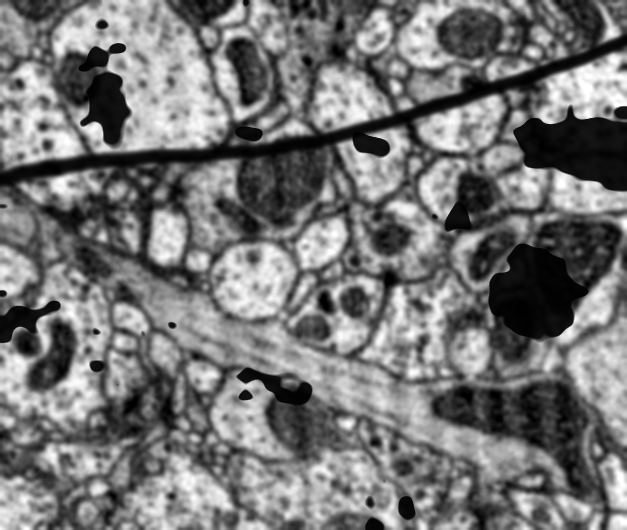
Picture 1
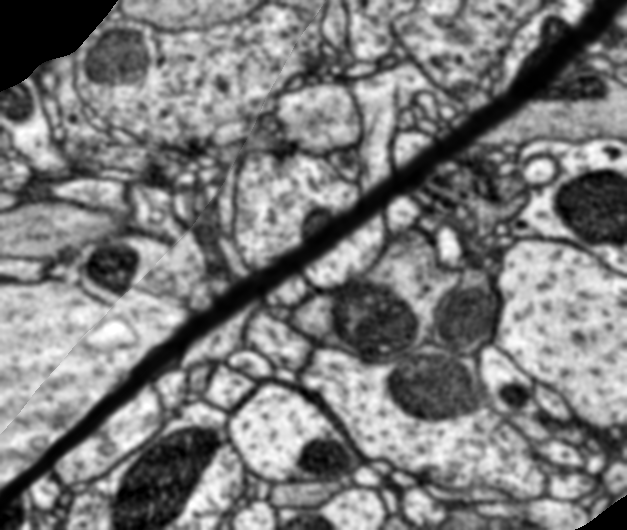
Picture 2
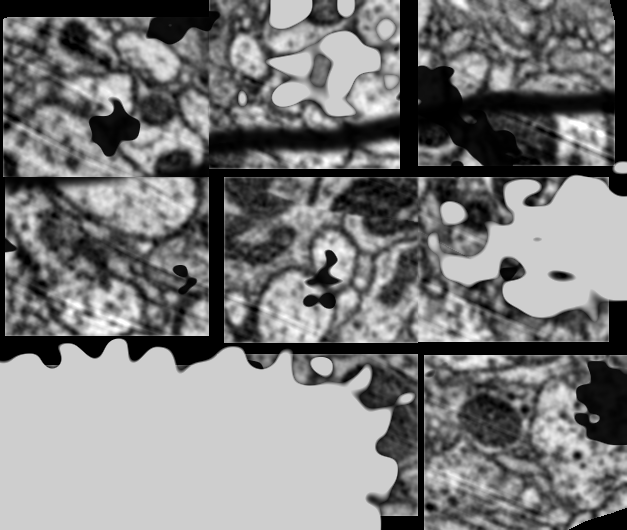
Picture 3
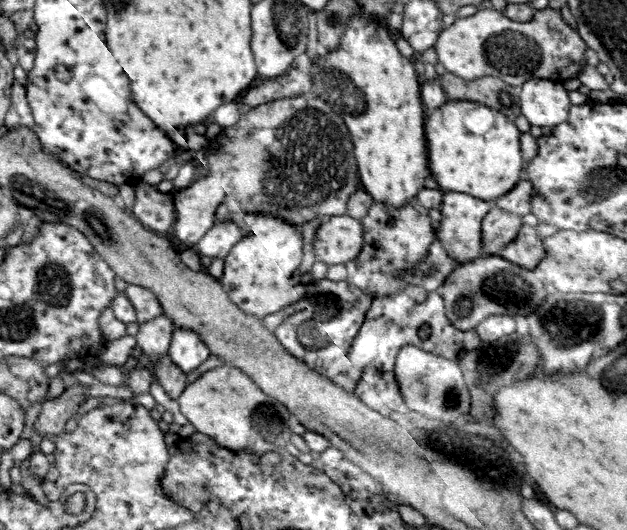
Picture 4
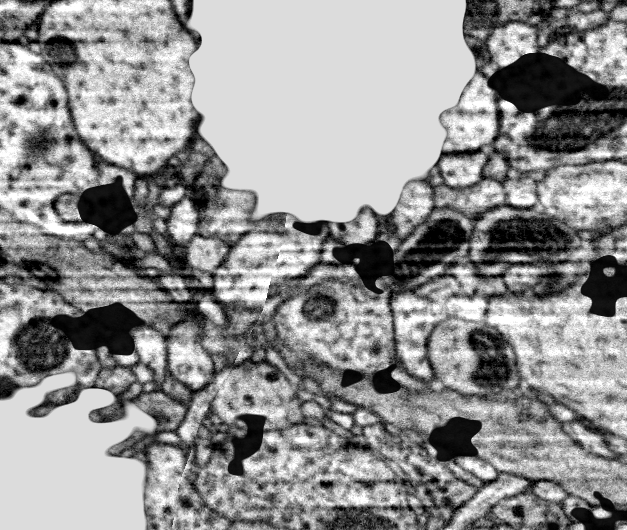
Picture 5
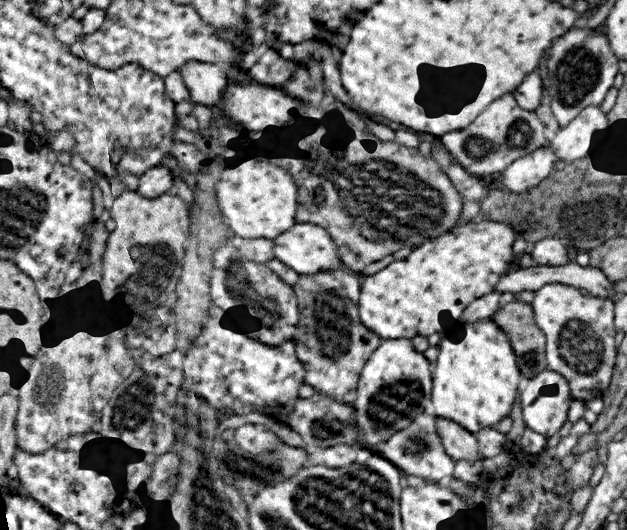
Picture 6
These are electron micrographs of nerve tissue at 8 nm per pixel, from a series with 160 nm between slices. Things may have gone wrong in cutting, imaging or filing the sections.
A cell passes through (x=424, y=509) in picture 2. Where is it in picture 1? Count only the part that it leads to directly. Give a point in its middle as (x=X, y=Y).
(x=375, y=33)

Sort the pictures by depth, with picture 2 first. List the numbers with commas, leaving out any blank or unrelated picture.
2, 5, 4, 1, 6, 3

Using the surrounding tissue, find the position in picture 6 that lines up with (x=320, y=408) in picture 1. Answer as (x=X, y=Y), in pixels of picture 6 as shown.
(x=164, y=295)

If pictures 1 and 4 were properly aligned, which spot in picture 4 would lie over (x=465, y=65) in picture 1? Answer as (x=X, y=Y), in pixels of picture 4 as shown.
(x=500, y=82)

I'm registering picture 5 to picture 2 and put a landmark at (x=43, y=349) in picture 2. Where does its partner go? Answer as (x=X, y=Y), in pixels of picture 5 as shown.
(x=581, y=345)

